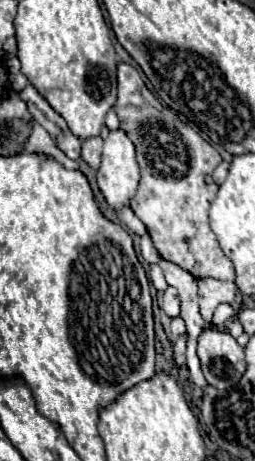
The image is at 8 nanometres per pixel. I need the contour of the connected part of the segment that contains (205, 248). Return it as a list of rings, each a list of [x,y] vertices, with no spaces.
[[[119,64],[117,78],[117,116],[121,120],[121,128],[137,148],[137,162],[141,166],[139,188],[131,200],[133,212],[145,224],[163,260],[181,266],[197,278],[209,276],[217,280],[233,280],[233,264],[219,248],[207,220],[207,210],[217,194],[217,186],[209,186],[205,176],[209,176],[221,162],[219,152],[191,126],[185,126],[173,110],[165,110],[163,104],[147,90],[133,66]]]

